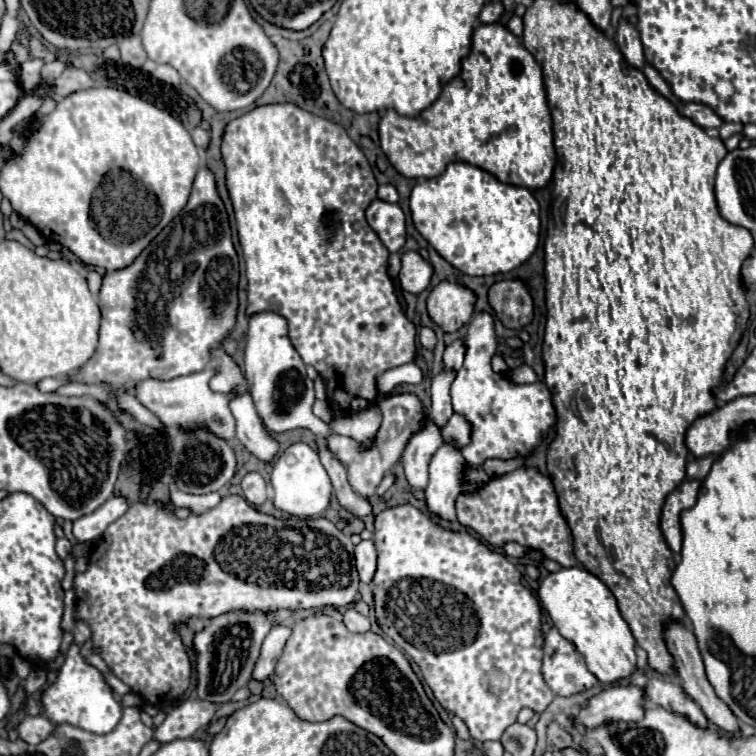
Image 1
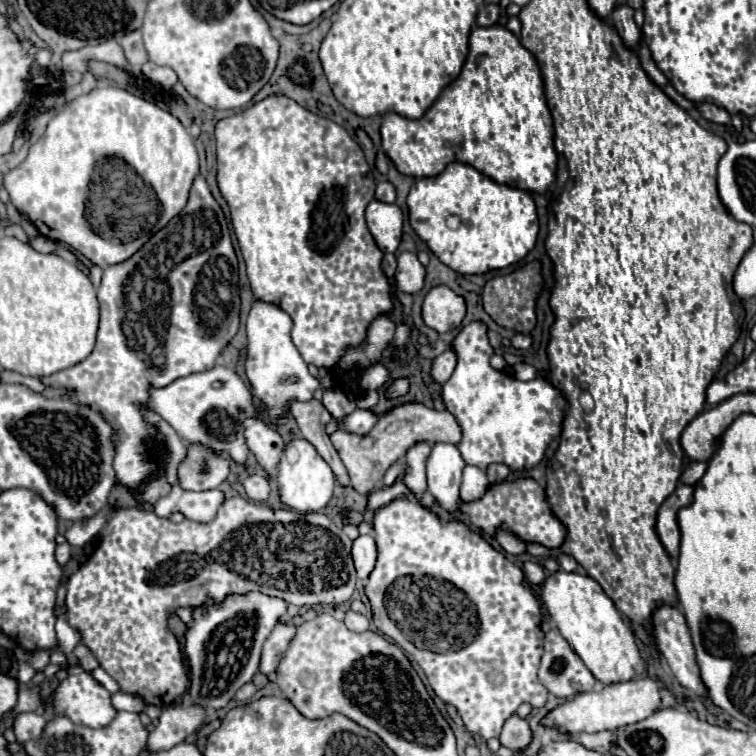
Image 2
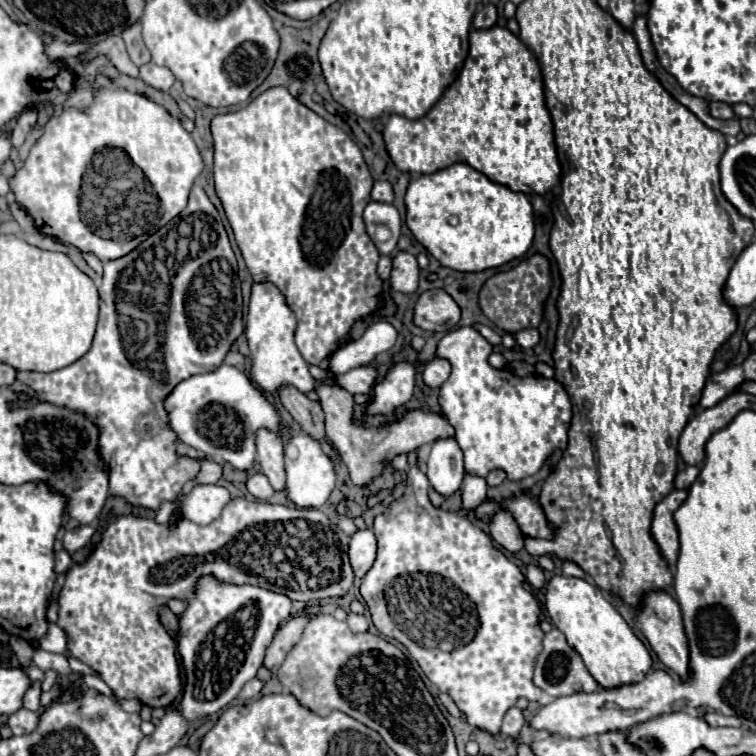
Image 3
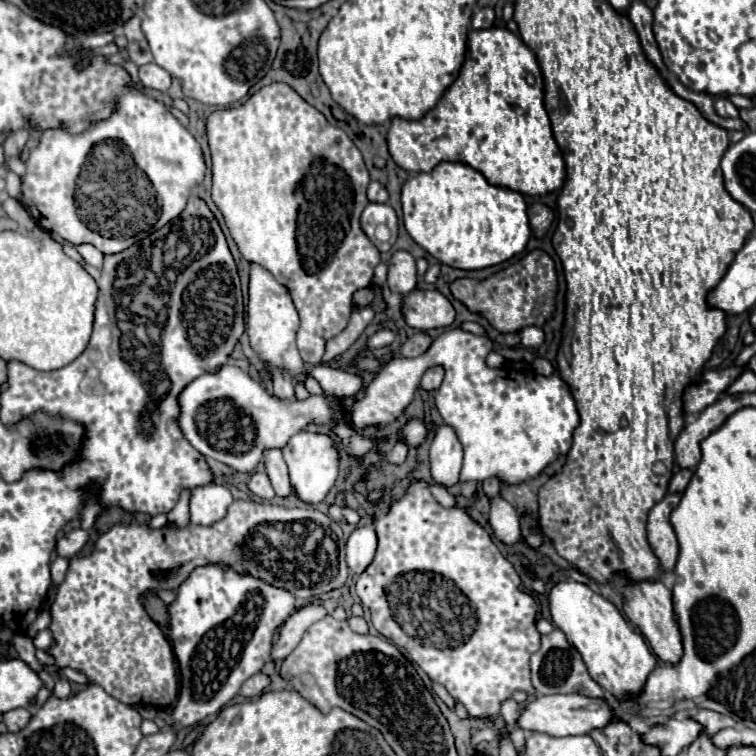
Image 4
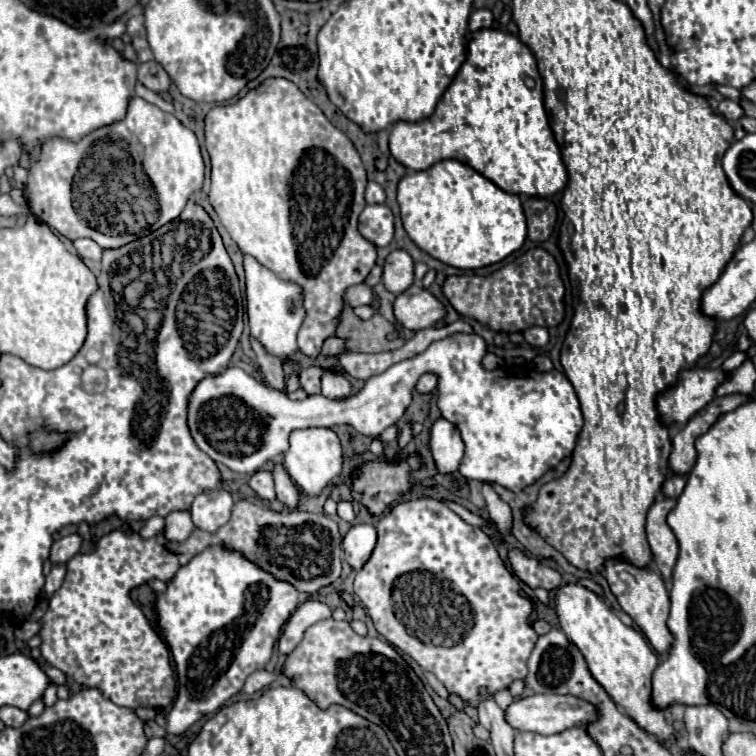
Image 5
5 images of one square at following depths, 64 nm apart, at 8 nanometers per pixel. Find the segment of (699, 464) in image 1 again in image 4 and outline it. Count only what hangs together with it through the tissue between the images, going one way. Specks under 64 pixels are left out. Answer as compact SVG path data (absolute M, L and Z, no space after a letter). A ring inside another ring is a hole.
M678 470L672 478L670 478L670 484L668 484L668 492L670 494L676 494L676 492L684 492L688 482L692 478L692 470Z

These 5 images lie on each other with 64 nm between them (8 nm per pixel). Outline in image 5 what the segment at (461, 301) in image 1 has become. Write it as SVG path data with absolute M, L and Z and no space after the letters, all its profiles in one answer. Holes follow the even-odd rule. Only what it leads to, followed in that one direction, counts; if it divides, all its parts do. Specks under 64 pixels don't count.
M412 284L408 290L396 296L394 300L394 316L408 330L430 328L444 318L442 304L420 286Z

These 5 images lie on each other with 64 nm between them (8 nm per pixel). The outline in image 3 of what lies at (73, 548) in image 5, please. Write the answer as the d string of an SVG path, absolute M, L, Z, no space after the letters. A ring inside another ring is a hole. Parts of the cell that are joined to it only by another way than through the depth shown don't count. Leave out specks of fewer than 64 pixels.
M78 526L74 530L68 530L62 538L62 548L72 554L72 552L84 548L90 542L92 534L94 534L94 526Z

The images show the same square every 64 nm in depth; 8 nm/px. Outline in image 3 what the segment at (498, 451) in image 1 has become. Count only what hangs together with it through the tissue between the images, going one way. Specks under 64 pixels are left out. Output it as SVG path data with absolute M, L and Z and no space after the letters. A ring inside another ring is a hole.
M464 326L444 334L436 348L436 358L450 362L452 370L448 380L442 384L438 394L438 404L448 424L454 428L454 438L464 452L464 470L466 474L486 478L490 470L504 470L508 480L522 480L536 474L542 464L552 456L556 448L564 450L568 446L568 430L572 420L572 402L568 392L558 380L548 380L544 376L519 377L514 373L492 368L488 356L492 346L482 338L472 326Z

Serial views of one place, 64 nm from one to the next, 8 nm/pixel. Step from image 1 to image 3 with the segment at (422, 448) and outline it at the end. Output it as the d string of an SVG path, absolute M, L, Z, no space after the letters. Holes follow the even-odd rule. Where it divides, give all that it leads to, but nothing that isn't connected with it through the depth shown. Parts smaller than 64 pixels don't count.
M410 452L408 454L408 478L406 478L406 490L404 490L404 496L393 501L388 509L376 516L374 520L374 532L376 532L376 538L378 538L378 556L376 556L376 562L374 566L366 572L366 576L362 578L362 584L360 584L360 594L364 598L364 602L368 604L368 610L372 614L372 622L374 626L378 628L380 634L388 636L388 638L394 638L398 640L402 646L406 646L406 650L412 654L412 658L418 662L418 666L422 668L422 672L430 678L432 684L436 684L436 688L440 692L446 692L454 702L456 706L466 714L466 722L470 726L478 726L490 734L498 732L500 726L502 726L502 718L506 714L506 710L510 706L516 704L516 700L520 696L528 698L528 700L540 700L542 696L542 690L538 690L532 682L532 674L534 674L534 660L536 660L536 654L540 654L542 650L542 638L544 638L544 632L540 630L538 626L538 616L540 616L540 606L536 602L536 598L530 594L530 590L522 588L524 584L524 576L520 572L520 568L510 562L494 544L492 544L492 538L480 530L478 526L474 526L470 520L468 520L468 512L470 508L476 508L482 500L484 500L484 494L488 488L484 488L484 478L480 480L478 476L472 476L471 474L464 475L461 492L463 493L463 506L458 512L446 512L446 510L440 510L436 506L432 506L430 498L428 498L428 478L424 472L420 472L420 468L416 466L416 460L418 460L418 452ZM472 602L472 606L476 608L476 618L468 618L468 604Z

